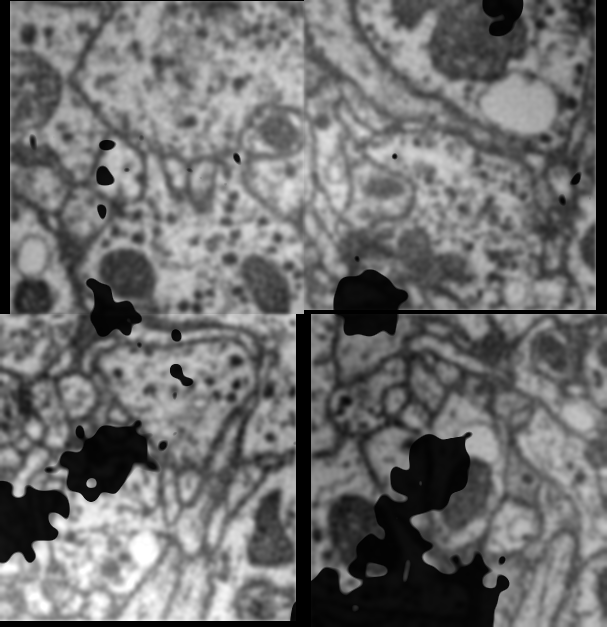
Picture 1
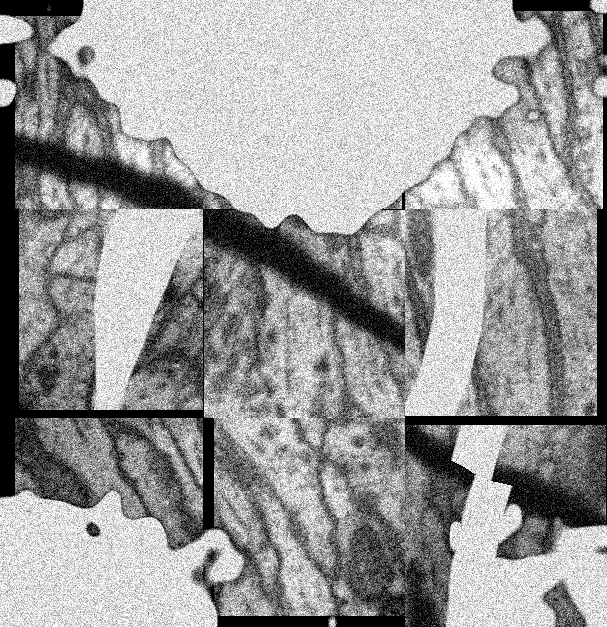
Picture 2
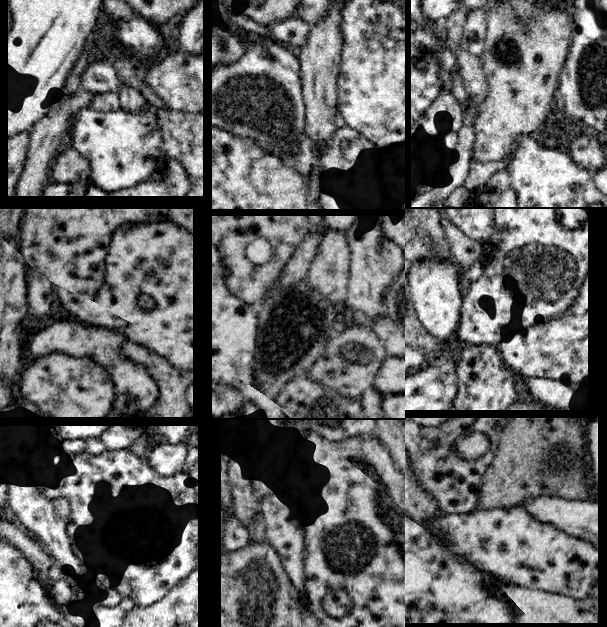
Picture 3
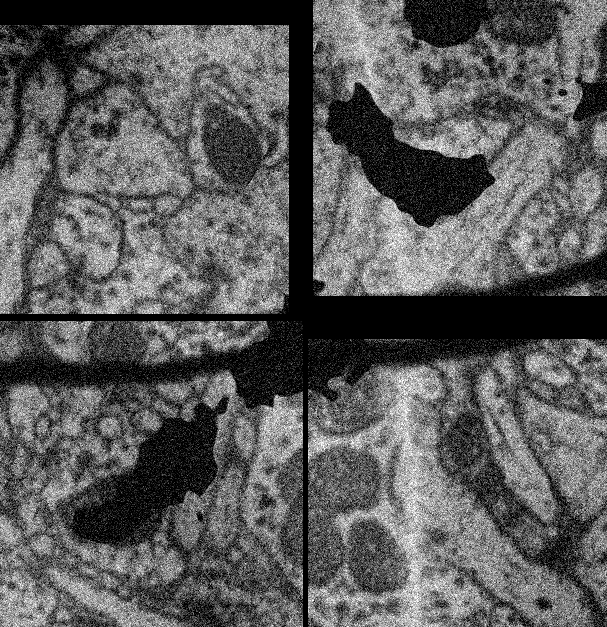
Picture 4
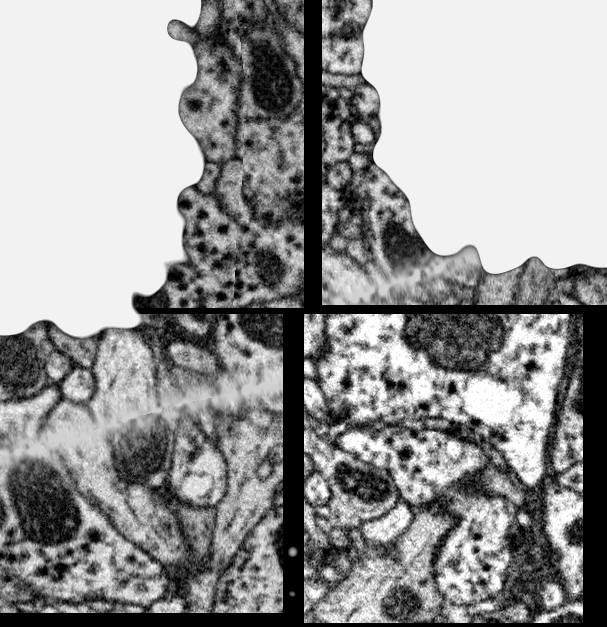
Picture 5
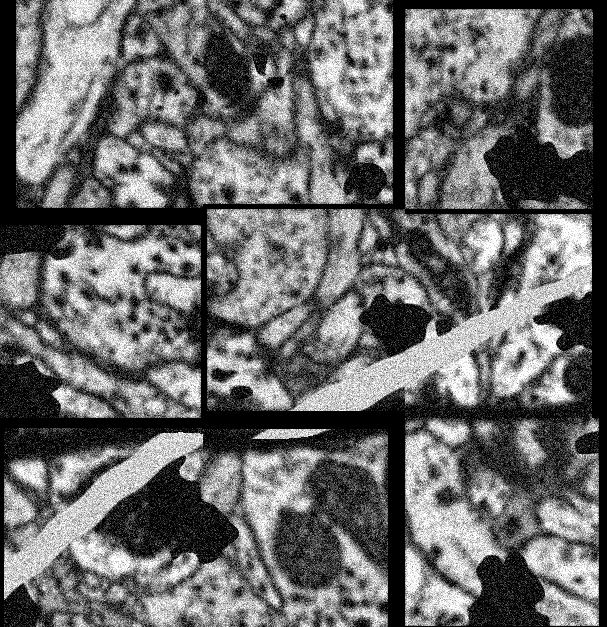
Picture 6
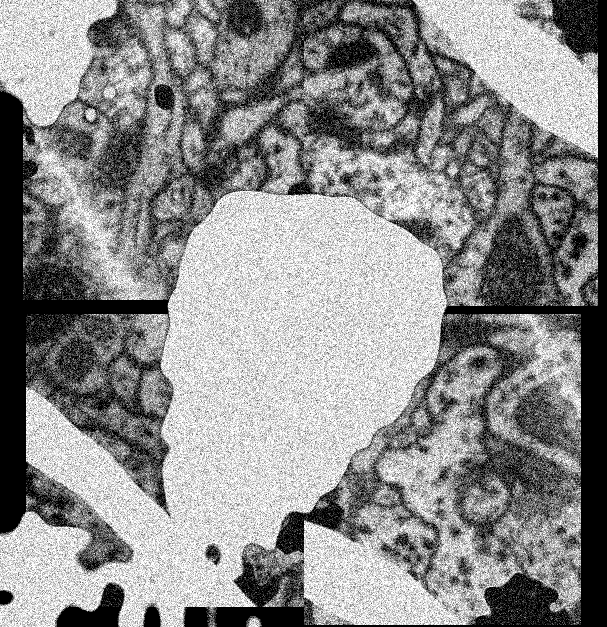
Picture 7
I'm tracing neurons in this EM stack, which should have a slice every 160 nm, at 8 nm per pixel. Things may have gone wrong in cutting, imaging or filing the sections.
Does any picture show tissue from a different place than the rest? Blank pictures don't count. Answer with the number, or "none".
2

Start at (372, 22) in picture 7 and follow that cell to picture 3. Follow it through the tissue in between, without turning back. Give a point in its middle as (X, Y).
(136, 391)

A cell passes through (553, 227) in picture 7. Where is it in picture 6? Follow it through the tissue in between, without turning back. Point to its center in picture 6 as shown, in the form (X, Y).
(252, 565)

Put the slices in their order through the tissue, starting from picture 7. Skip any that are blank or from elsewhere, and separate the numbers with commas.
7, 3, 6, 4, 5, 1

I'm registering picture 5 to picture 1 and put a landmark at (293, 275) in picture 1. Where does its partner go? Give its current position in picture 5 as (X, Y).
(295, 251)

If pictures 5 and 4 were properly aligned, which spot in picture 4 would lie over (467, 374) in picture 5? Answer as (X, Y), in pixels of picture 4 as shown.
(520, 54)

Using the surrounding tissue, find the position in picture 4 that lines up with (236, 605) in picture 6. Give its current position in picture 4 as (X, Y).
(246, 592)

